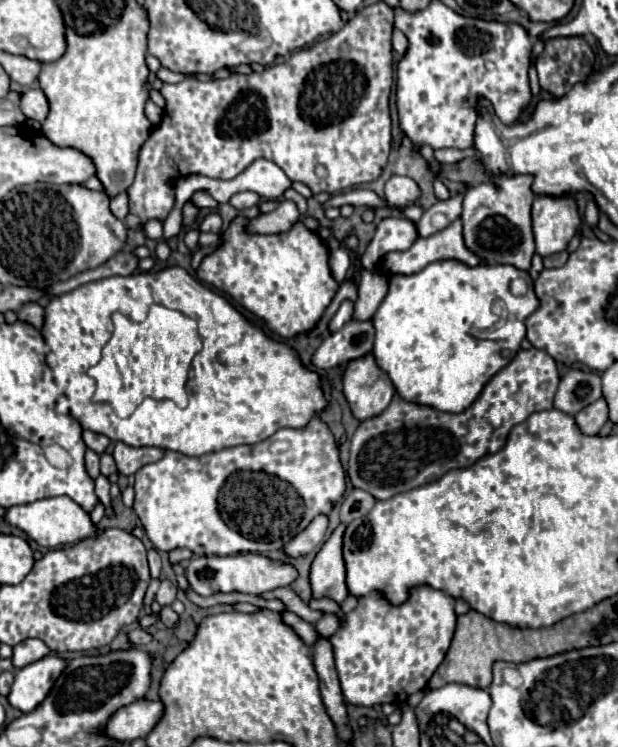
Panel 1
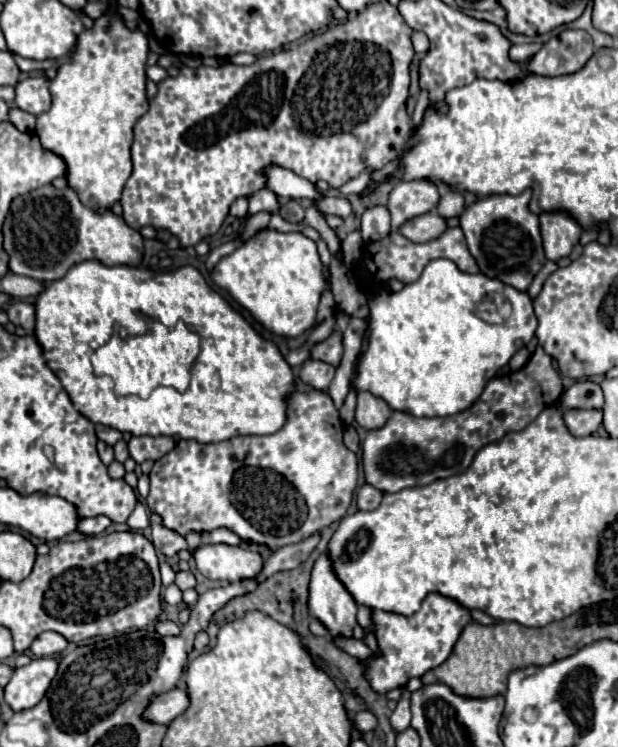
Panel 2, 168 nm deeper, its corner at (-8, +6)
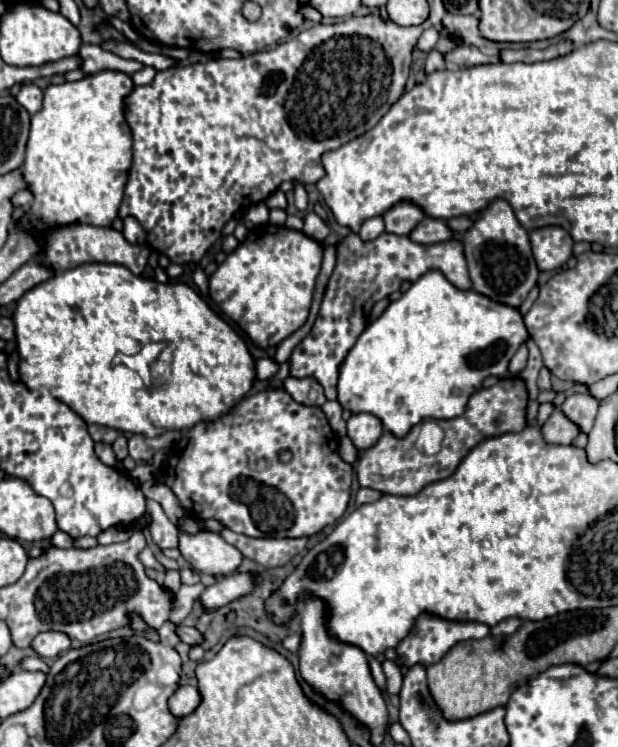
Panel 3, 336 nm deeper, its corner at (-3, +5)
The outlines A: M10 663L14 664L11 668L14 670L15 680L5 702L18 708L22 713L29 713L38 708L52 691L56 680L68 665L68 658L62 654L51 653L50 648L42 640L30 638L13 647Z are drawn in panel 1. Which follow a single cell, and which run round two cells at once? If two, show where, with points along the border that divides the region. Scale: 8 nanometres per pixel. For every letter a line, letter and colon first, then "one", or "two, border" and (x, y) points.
A: two, border (51, 653), (47, 653), (14, 670)

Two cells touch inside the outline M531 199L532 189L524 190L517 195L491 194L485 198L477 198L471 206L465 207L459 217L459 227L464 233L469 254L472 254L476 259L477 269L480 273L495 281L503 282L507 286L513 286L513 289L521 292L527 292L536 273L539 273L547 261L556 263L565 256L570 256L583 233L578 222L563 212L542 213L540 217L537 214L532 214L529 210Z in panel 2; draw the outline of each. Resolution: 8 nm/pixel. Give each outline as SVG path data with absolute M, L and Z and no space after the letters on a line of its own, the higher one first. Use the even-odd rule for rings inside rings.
M532 189L511 194L491 194L465 207L460 215L460 229L464 233L469 254L476 259L477 269L485 277L503 282L513 289L527 292L536 273L547 262L542 243L539 216L529 210Z
M563 212L542 213L539 225L547 261L554 263L570 256L583 233L578 222Z

